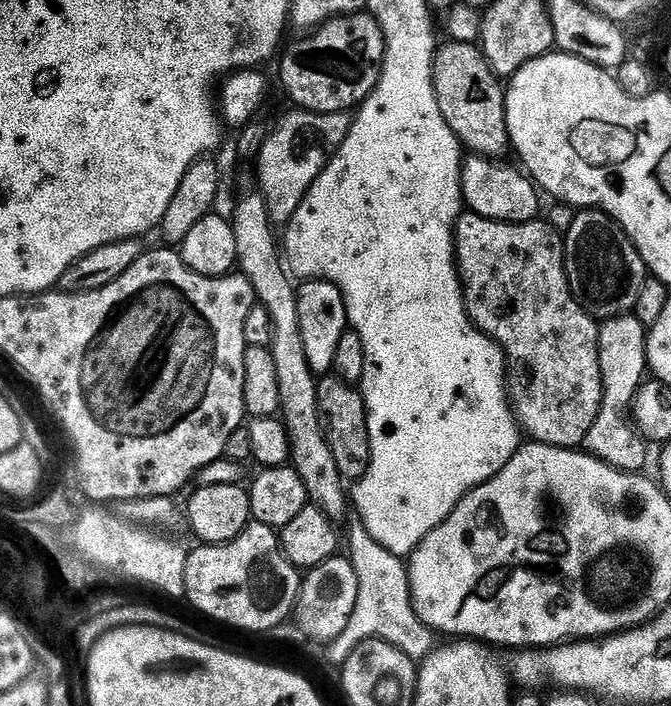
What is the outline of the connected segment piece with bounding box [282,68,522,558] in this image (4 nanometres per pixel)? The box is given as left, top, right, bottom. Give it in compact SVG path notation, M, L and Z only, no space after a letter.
M384 68L388 76L388 84L380 84L368 96L363 104L359 105L358 111L355 113L352 121L352 129L348 135L346 150L341 150L328 161L328 165L324 167L324 175L314 182L314 186L308 192L306 203L293 215L293 218L286 225L285 236L282 236L282 252L286 257L287 267L290 269L293 277L305 280L329 280L335 288L344 296L346 308L348 310L348 322L351 331L357 332L362 338L362 350L366 350L366 370L362 381L362 391L364 394L364 405L368 411L368 433L370 434L370 450L372 451L372 461L368 467L368 473L355 481L354 487L351 489L350 500L354 505L354 512L358 515L359 523L364 525L365 530L370 534L370 538L374 538L374 542L378 542L382 546L386 546L386 550L390 550L390 554L401 558L411 557L414 549L423 542L426 534L430 534L445 518L448 517L458 506L458 502L464 496L467 496L473 488L477 488L480 484L484 484L492 476L497 476L500 471L510 462L510 458L521 448L522 429L518 423L518 417L510 403L510 388L506 383L504 385L504 368L506 372L506 357L504 349L496 343L495 340L489 338L487 334L481 332L468 316L468 307L464 304L464 289L460 286L460 274L456 267L456 233L454 231L456 222L460 218L462 209L465 207L464 202L464 187L460 185L460 174L462 171L462 145L460 139L450 130L450 126L446 122L446 118L442 118L442 110L438 110L438 98L432 91L432 68Z

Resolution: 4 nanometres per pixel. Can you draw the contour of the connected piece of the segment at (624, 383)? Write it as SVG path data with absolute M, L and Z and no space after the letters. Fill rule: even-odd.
M633 314L603 321L600 324L598 358L604 383L602 406L598 410L598 418L594 418L594 426L590 426L590 434L586 434L583 447L588 455L597 456L620 472L643 473L648 464L649 445L636 431L632 404L649 371L648 334L644 323Z

